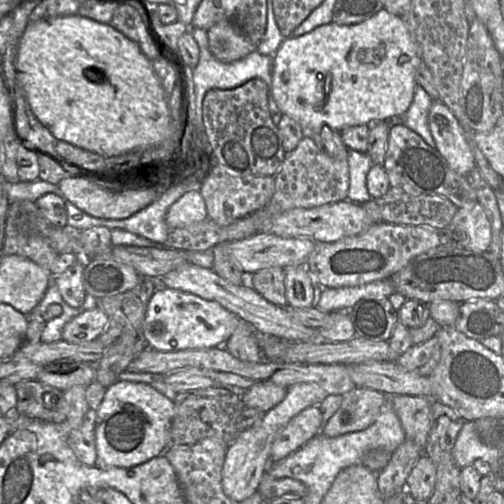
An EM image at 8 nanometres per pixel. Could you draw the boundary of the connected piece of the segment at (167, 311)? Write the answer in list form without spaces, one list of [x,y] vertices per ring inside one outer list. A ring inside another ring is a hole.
[[[160,286],[150,299],[144,320],[148,347],[158,351],[200,350],[223,345],[240,323],[240,318],[214,301],[192,293]]]

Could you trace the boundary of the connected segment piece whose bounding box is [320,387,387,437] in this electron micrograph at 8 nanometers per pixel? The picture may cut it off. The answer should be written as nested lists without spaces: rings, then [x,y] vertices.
[[[356,387],[343,395],[340,407],[320,433],[336,437],[364,430],[374,423],[386,402],[387,395],[382,392]]]

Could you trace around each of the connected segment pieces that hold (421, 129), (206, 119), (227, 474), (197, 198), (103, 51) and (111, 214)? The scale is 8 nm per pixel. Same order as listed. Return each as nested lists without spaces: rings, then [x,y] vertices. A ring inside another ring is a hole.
[[[416,85],[413,101],[407,112],[401,117],[402,124],[417,133],[430,147],[436,144],[428,125],[428,114],[433,100],[419,85]]]
[[[254,78],[233,89],[209,90],[203,100],[202,113],[205,135],[211,146],[214,164],[225,167],[234,175],[274,176],[278,172],[286,153],[281,133],[271,119],[268,108],[268,87],[264,81]]]
[[[297,383],[287,387],[285,398],[251,427],[240,431],[238,437],[228,446],[224,466],[222,469],[222,488],[226,496],[235,501],[243,501],[258,491],[262,476],[270,463],[272,444],[287,425],[290,419],[302,410],[319,405],[328,394],[317,384]]]
[[[192,190],[170,206],[165,222],[170,230],[174,230],[205,219],[207,219],[207,210],[204,198],[199,190]]]
[[[77,14],[47,20],[30,22],[23,28],[15,55],[16,82],[25,92],[28,104],[34,116],[59,141],[70,143],[79,148],[100,154],[105,157],[118,156],[134,149],[142,149],[157,145],[166,139],[172,139],[172,120],[164,90],[157,78],[150,61],[139,46],[113,28],[110,24],[102,24]]]
[[[69,176],[62,179],[59,184],[59,194],[73,203],[87,214],[103,219],[128,218],[154,202],[165,187],[143,187],[125,191],[114,191],[102,184],[80,176]]]

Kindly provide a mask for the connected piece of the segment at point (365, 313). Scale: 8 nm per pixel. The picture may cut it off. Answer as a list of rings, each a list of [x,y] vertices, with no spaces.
[[[388,298],[364,299],[349,311],[357,338],[389,341],[399,322],[398,312]]]

